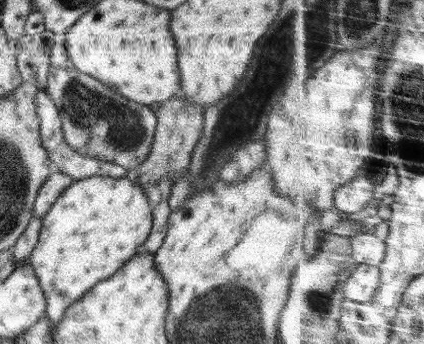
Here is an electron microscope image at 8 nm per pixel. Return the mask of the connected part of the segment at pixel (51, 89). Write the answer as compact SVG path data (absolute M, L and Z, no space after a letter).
M73 65L53 67L44 90L59 110L62 132L67 145L87 158L101 159L133 170L151 151L157 116L149 106L125 100L117 90L81 73Z

